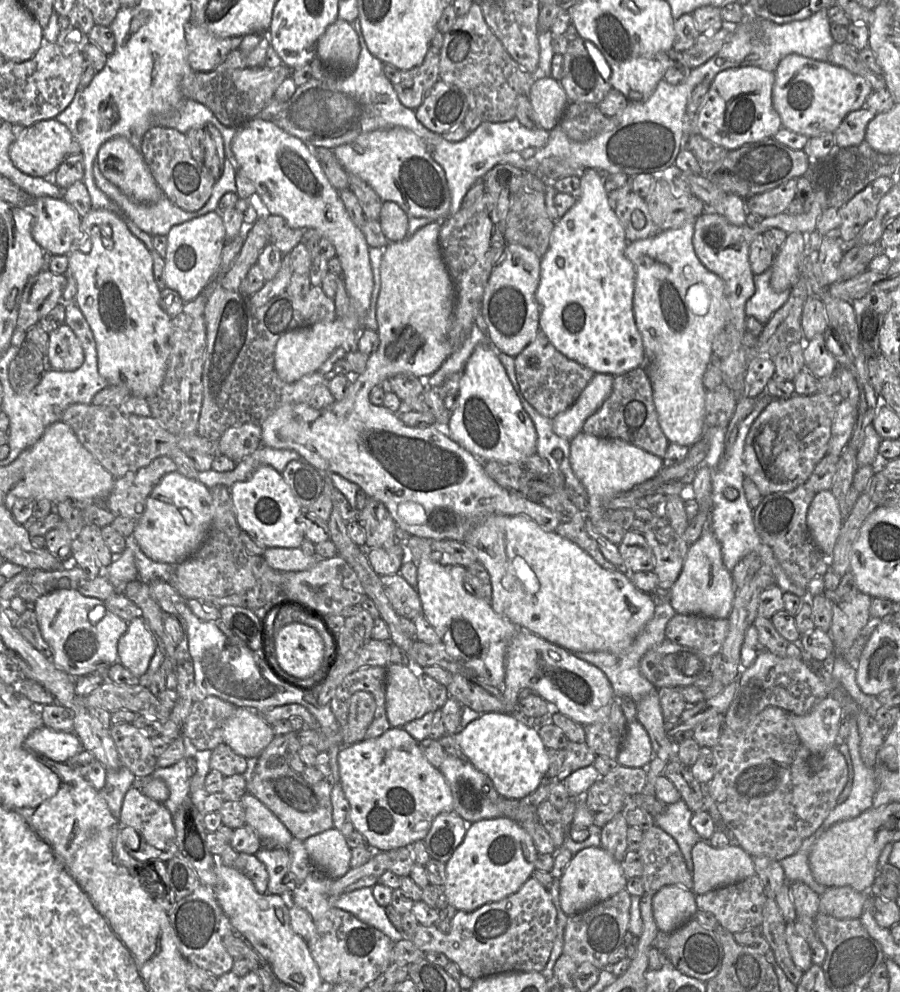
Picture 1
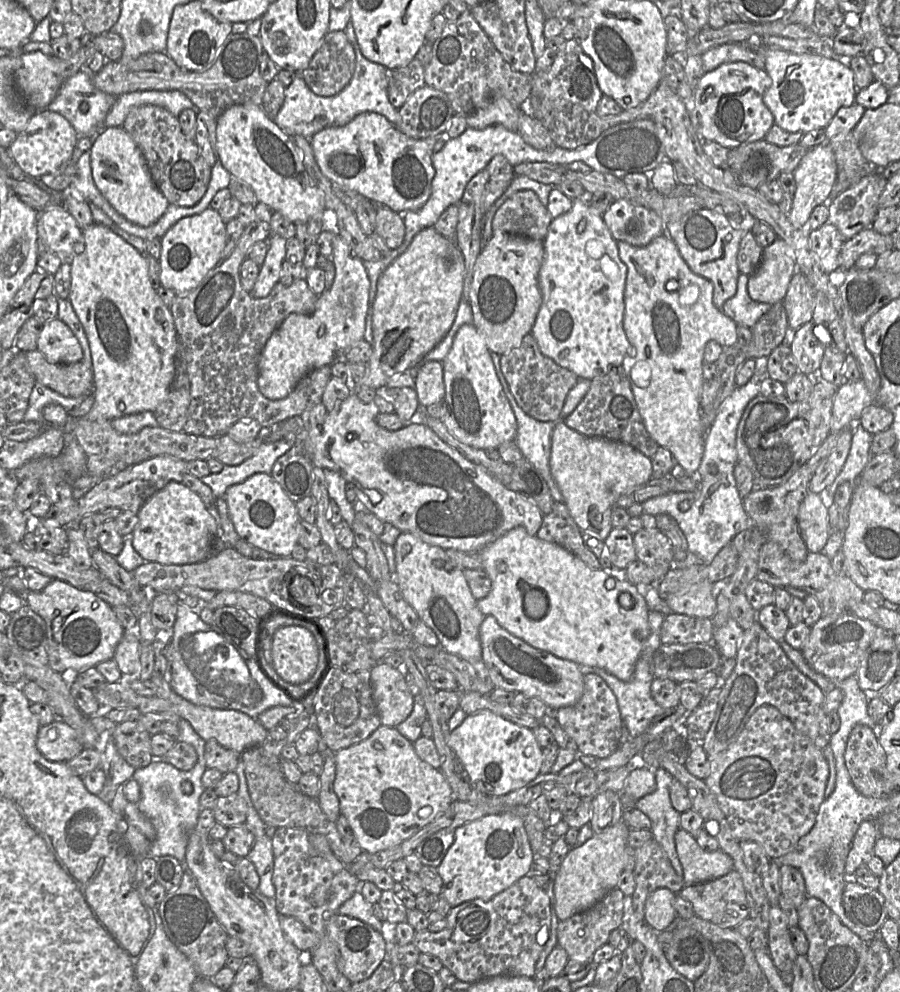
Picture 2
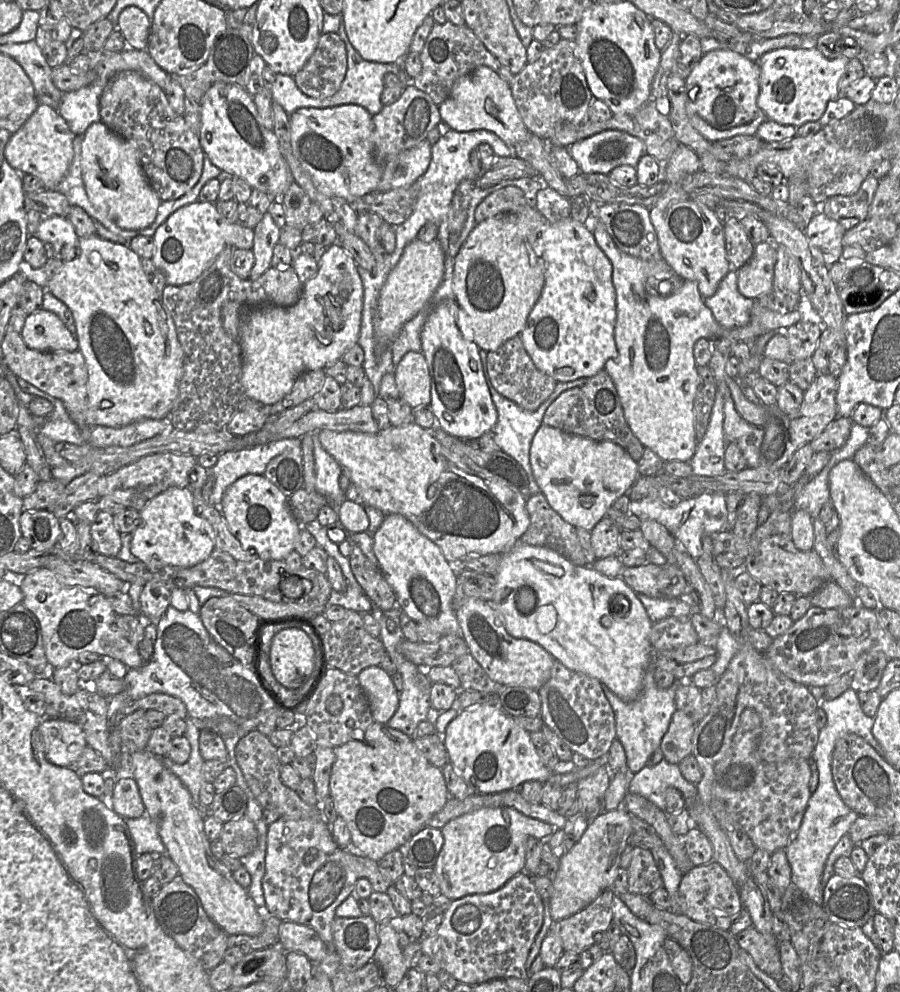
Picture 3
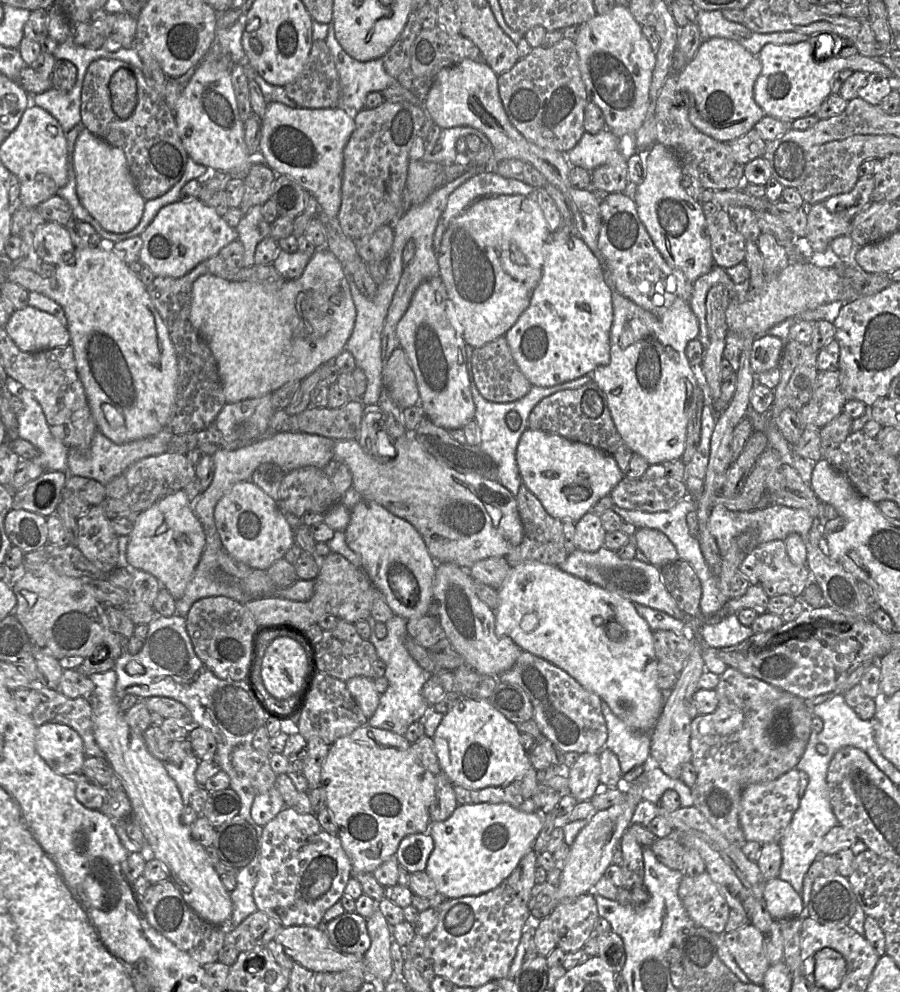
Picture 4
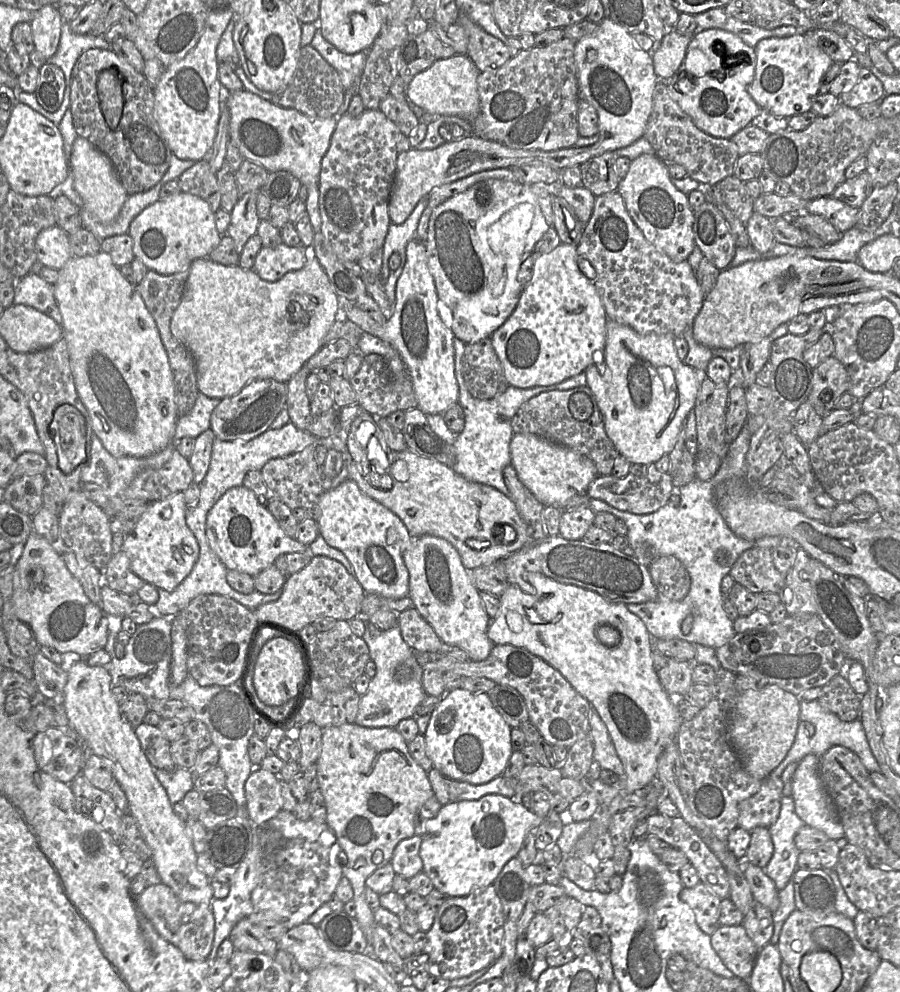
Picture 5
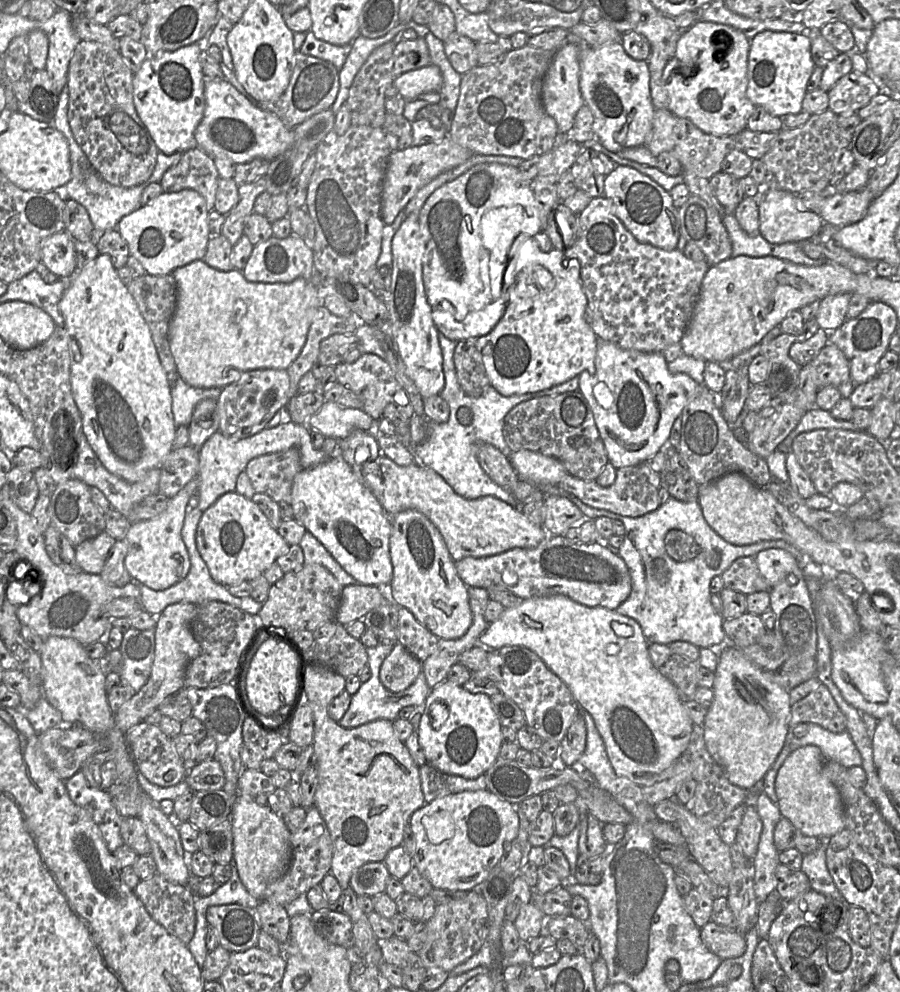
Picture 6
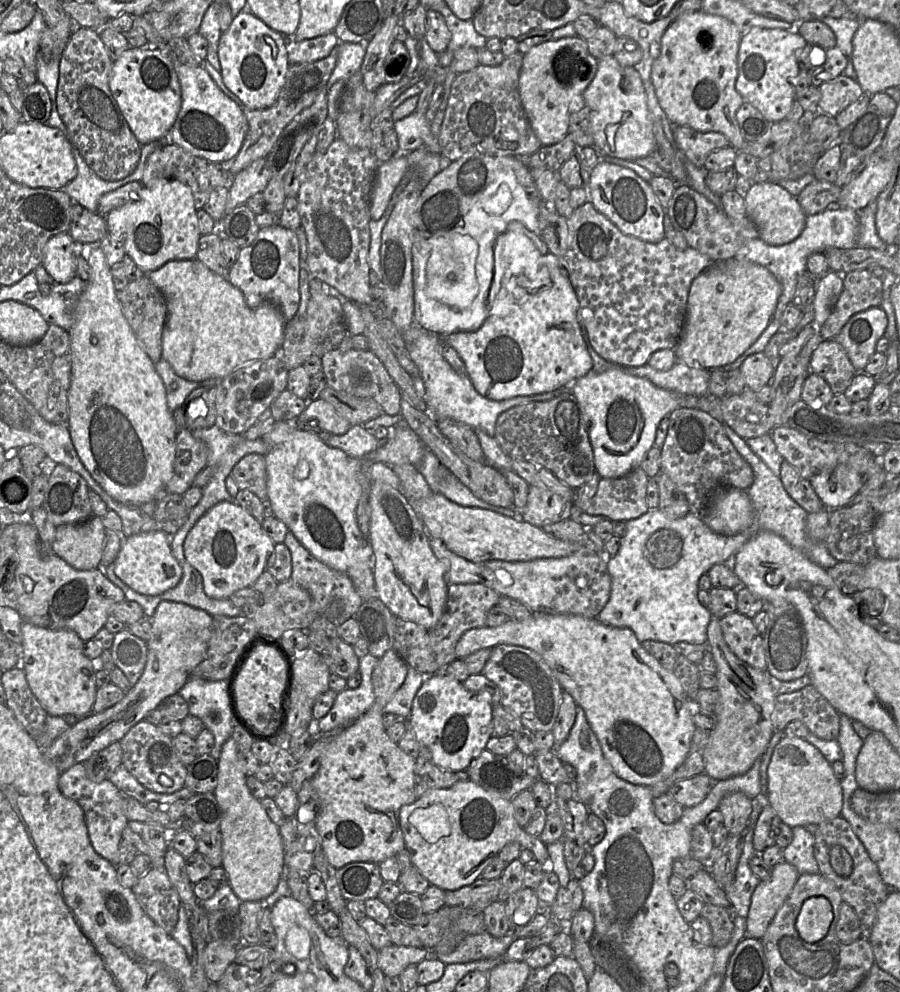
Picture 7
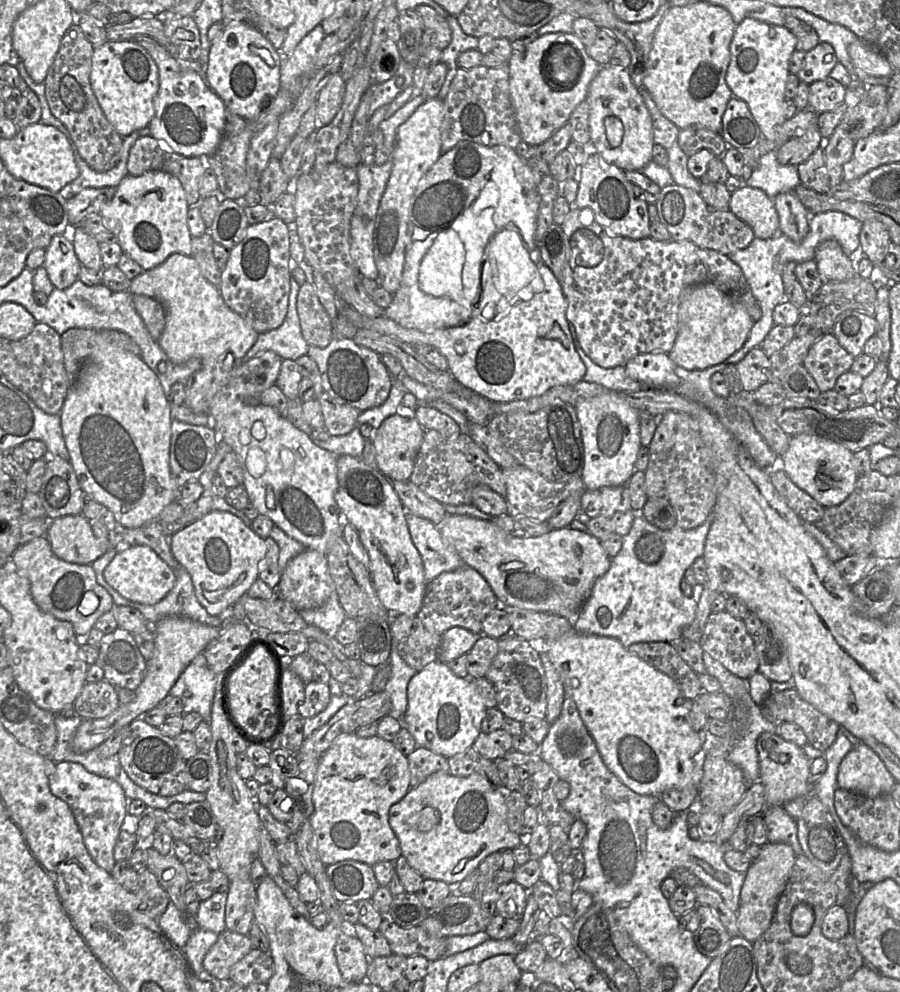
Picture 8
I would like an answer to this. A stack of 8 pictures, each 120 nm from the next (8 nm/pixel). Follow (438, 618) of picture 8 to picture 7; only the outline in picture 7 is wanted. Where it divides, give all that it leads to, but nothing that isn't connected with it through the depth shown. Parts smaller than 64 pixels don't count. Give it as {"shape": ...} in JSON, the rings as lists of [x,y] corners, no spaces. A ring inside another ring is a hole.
{"shape":[[[450,584],[447,590],[447,602],[443,615],[437,624],[428,630],[439,671],[457,659],[455,648],[461,636],[473,628],[486,627],[486,616],[491,608],[498,604],[500,595],[483,584]]]}

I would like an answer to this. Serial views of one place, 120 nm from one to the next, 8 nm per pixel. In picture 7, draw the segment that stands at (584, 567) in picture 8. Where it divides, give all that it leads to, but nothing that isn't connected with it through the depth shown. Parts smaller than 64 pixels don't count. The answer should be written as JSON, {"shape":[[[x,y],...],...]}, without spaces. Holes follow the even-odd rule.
{"shape":[[[432,491],[426,498],[408,501],[422,520],[429,537],[442,540],[451,552],[473,563],[561,558],[586,545],[552,538],[541,527],[531,525],[519,517],[507,517],[487,509],[460,506],[438,492]]]}

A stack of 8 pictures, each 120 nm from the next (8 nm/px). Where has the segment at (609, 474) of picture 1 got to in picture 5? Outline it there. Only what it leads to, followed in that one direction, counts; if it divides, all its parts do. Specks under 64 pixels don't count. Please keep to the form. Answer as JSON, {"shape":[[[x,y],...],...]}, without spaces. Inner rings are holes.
{"shape":[[[516,434],[510,443],[511,465],[522,484],[544,506],[563,509],[575,496],[586,494],[589,484],[599,477],[594,463],[581,453],[533,434]]]}

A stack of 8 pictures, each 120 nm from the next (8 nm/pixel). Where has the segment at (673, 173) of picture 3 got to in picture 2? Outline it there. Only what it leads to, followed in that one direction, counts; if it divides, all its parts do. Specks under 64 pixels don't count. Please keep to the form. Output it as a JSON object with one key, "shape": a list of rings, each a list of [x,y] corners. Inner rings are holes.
{"shape":[[[703,208],[690,212],[674,222],[667,222],[665,234],[674,241],[692,272],[713,284],[713,303],[721,310],[723,304],[737,291],[740,275],[737,253],[746,231],[733,227],[726,215]]]}

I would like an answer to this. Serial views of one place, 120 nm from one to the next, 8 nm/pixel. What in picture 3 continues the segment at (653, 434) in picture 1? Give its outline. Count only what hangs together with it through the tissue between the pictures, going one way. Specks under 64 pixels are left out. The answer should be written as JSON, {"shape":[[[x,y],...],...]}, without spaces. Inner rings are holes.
{"shape":[[[604,370],[594,377],[588,378],[583,386],[563,391],[546,409],[542,425],[595,441],[614,442],[623,447],[636,462],[641,459],[645,451],[644,445],[634,435],[627,423],[612,378]]]}

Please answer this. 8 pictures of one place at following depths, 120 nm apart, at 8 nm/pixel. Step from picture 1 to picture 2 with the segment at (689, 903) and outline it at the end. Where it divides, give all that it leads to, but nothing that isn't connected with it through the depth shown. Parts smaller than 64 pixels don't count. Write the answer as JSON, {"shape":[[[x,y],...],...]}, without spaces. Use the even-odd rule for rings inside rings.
{"shape":[[[665,888],[652,892],[645,902],[644,921],[656,932],[663,932],[670,928],[678,917],[673,900],[675,894]]]}

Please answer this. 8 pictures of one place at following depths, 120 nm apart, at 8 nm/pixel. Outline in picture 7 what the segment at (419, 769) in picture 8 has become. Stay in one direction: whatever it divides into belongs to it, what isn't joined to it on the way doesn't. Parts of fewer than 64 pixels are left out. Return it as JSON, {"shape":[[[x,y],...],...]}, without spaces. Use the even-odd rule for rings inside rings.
{"shape":[[[419,755],[415,759],[415,792],[417,798],[427,790],[449,788],[462,780],[469,780],[465,771],[453,772],[443,769],[423,755]]]}

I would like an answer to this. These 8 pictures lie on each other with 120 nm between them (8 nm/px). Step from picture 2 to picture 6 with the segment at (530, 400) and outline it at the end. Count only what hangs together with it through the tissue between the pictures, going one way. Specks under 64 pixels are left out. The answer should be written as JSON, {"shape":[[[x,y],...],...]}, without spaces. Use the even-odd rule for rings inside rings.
{"shape":[[[476,339],[458,341],[453,355],[457,380],[470,396],[480,396],[489,385],[481,353],[476,347]]]}

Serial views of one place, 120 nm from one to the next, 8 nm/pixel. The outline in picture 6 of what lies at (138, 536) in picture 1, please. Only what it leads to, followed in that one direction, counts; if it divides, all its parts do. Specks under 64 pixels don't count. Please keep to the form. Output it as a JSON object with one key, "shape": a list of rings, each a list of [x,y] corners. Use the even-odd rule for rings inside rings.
{"shape":[[[197,477],[170,498],[167,508],[159,516],[131,523],[125,537],[127,554],[124,564],[133,579],[153,590],[160,591],[171,587],[187,576],[191,562],[181,531],[188,501],[196,489],[199,489]]]}

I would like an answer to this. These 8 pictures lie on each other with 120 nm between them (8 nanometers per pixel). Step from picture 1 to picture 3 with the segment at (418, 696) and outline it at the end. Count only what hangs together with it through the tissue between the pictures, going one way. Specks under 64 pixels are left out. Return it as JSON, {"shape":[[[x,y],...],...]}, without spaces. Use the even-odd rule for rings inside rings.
{"shape":[[[372,666],[362,670],[357,678],[368,699],[374,722],[386,724],[399,704],[399,691],[392,677],[381,667]]]}

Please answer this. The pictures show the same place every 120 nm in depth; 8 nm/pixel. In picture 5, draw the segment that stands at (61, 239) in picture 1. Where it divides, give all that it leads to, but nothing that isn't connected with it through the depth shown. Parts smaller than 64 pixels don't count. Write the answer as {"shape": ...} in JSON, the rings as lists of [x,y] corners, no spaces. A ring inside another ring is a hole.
{"shape":[[[58,225],[39,233],[35,240],[38,262],[61,270],[72,258],[69,235]]]}

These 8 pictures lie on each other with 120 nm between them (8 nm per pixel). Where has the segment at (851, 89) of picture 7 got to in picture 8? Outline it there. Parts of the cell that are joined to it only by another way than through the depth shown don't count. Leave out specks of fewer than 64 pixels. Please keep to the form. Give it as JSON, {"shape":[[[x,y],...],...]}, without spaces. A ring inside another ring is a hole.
{"shape":[[[831,77],[809,85],[809,107],[820,114],[836,109],[844,102],[846,87]]]}

